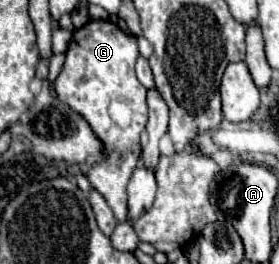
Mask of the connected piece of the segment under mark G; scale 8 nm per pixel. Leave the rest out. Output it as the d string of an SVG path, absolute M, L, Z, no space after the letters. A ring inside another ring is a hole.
M94 19L72 33L72 41L66 51L66 63L54 81L58 99L82 113L82 117L90 121L94 133L108 147L104 161L88 171L88 179L92 187L106 199L118 223L128 219L126 185L140 159L136 153L132 153L132 149L140 147L140 133L148 121L146 87L136 79L134 73L136 57L138 43L134 35L122 33L118 25L110 21Z

